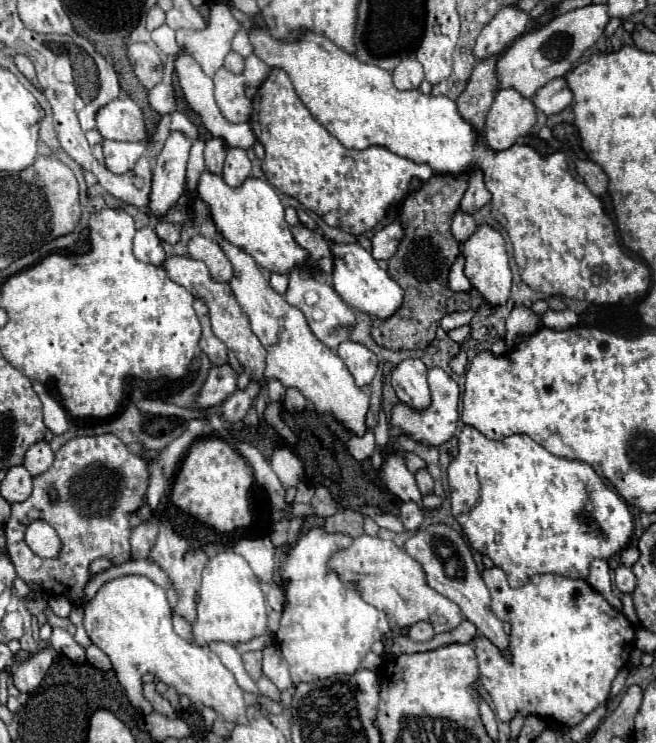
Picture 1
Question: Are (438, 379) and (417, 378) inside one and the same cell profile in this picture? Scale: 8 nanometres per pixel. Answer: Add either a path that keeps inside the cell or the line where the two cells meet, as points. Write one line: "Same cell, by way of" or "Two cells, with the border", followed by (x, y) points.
Two cells, with the border (400, 401), (417, 410), (425, 409), (431, 404), (428, 369)

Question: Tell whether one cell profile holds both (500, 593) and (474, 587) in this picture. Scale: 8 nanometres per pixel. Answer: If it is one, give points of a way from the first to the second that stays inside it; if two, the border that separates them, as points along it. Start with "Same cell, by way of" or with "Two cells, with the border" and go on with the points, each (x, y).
Two cells, with the border (482, 575), (490, 592), (491, 610), (504, 623)

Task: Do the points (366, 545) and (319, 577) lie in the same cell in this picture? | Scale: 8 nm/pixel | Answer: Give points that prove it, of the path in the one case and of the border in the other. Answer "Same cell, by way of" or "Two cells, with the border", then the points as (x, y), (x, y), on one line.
Two cells, with the border (352, 539), (348, 548), (337, 550), (329, 558), (328, 571), (335, 573), (343, 582), (354, 583), (361, 598), (371, 606), (374, 606)

